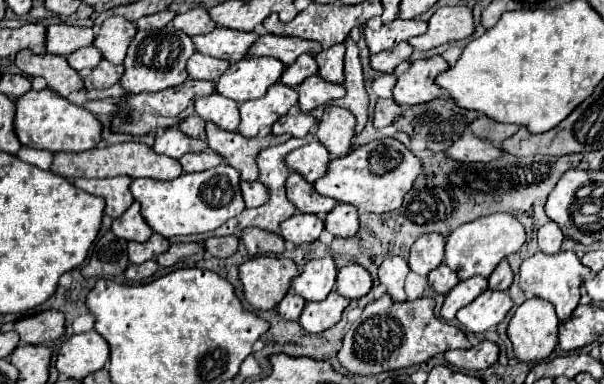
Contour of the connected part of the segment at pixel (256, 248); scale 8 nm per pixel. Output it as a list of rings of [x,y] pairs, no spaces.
[[[250,227],[244,231],[244,235],[240,237],[240,241],[244,243],[244,247],[248,249],[248,253],[252,257],[256,255],[266,255],[266,253],[274,253],[280,255],[286,249],[286,241],[270,231],[262,231],[256,227]]]

